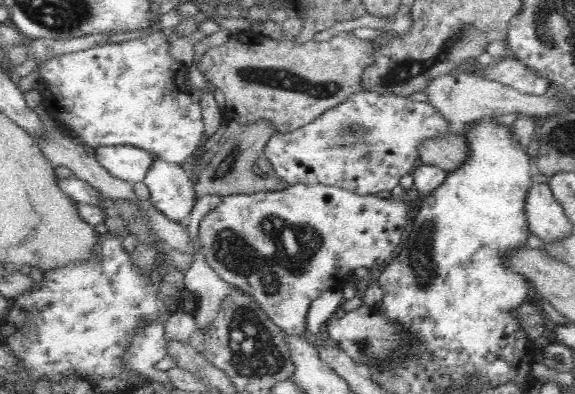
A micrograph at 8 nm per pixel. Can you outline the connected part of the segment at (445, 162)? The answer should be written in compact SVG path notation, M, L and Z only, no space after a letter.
M460 135L443 139L427 139L419 146L420 163L441 167L448 172L458 170L470 159L469 143Z

